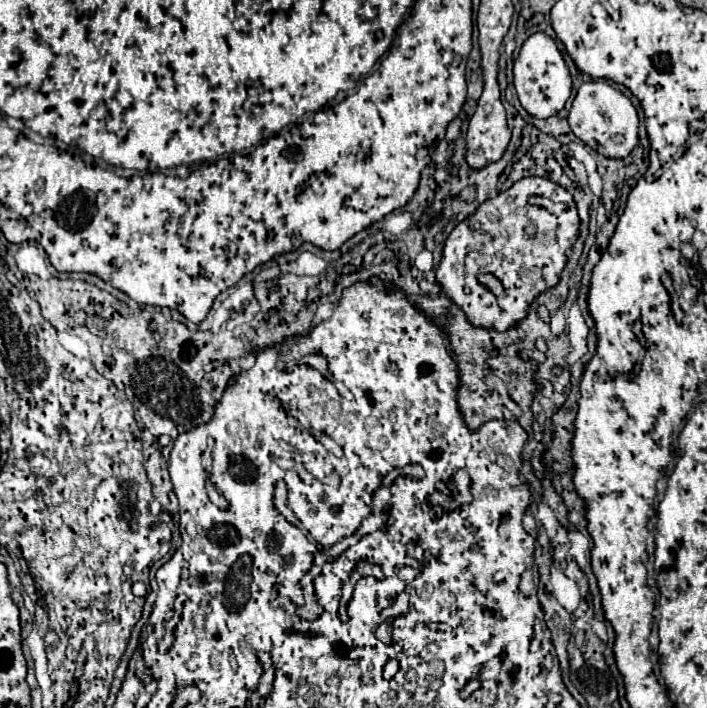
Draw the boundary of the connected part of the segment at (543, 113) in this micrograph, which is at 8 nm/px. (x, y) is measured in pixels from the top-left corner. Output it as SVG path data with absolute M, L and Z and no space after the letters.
M534 33L524 41L520 55L514 61L514 85L518 91L520 103L534 117L546 119L546 117L556 115L564 107L564 103L570 97L568 67L558 47L554 47L552 37L548 37L546 33Z

